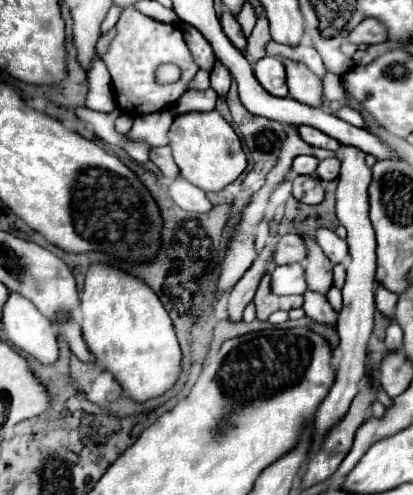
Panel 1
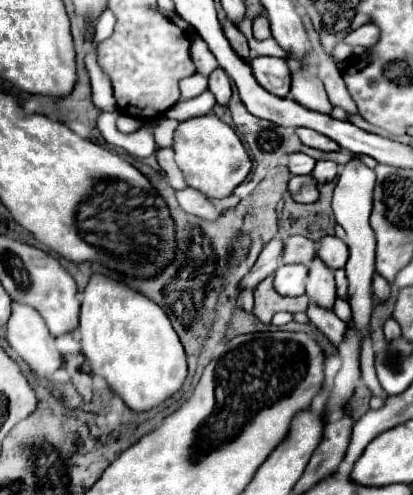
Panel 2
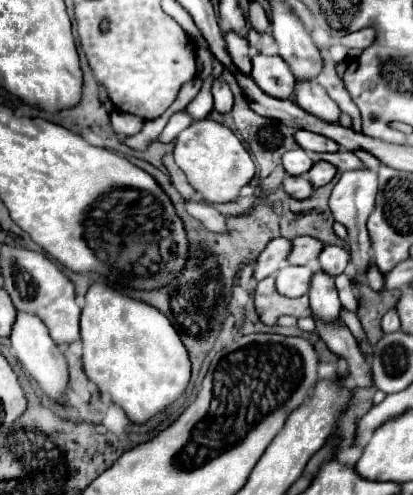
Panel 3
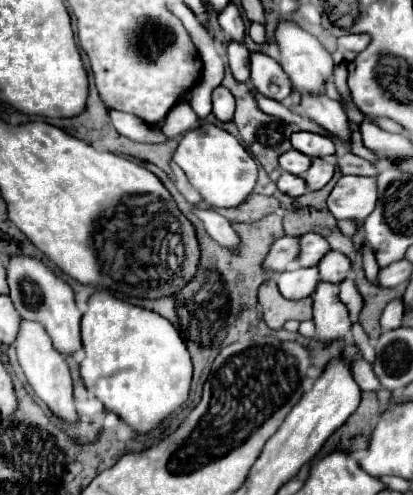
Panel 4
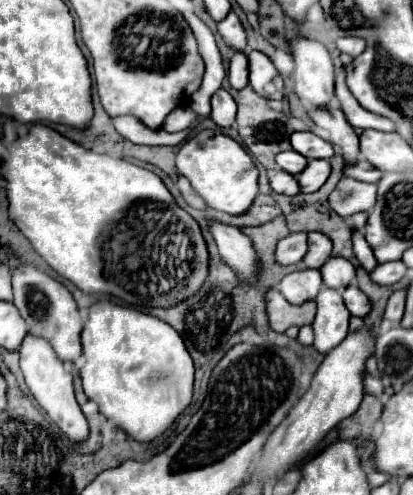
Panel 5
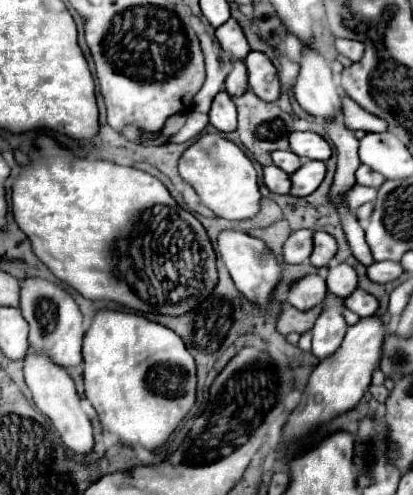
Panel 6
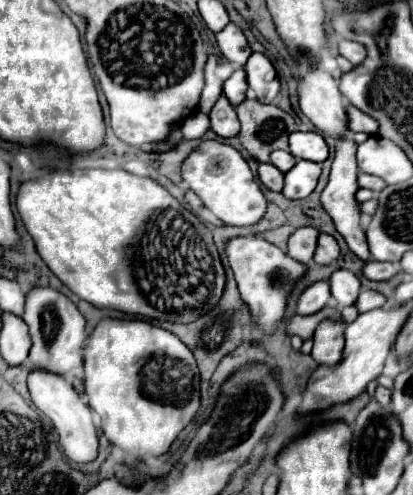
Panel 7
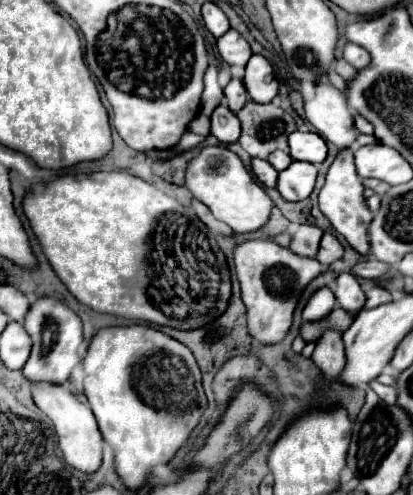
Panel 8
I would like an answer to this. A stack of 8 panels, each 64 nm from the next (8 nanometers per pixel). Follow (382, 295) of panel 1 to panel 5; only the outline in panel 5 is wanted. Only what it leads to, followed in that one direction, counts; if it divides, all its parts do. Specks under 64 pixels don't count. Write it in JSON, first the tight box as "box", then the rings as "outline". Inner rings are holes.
{"box":[352,230,378,272],"outline":[[[354,230],[354,234],[352,234],[352,246],[354,246],[354,254],[356,254],[358,262],[362,264],[362,268],[364,268],[366,272],[370,272],[378,262],[376,262],[376,258],[372,256],[372,248],[368,246],[366,238],[364,238],[360,232],[356,232],[356,230]]]}

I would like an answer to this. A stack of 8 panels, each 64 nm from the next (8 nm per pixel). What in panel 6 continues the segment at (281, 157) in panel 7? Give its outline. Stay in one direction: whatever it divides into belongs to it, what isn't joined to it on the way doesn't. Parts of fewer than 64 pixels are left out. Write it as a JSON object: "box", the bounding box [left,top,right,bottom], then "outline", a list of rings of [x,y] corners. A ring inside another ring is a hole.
{"box":[272,150,300,174],"outline":[[[286,150],[286,152],[272,152],[272,160],[286,174],[292,174],[300,166],[300,158],[294,152],[290,152],[290,150]]]}

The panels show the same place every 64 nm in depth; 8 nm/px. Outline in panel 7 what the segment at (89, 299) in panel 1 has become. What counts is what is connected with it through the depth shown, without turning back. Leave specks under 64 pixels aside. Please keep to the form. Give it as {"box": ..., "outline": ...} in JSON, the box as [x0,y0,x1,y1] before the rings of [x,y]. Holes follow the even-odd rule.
{"box":[86,320,200,468],"outline":[[[102,320],[88,336],[86,396],[100,416],[102,434],[126,450],[124,464],[134,468],[144,456],[162,456],[200,408],[200,372],[194,354],[172,332],[144,320]]]}

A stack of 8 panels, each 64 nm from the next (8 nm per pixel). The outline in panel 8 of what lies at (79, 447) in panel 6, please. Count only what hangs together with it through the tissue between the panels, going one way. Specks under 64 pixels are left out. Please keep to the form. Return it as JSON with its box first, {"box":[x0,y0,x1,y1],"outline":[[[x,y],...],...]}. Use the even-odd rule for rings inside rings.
{"box":[32,384,104,474],"outline":[[[34,384],[32,394],[34,394],[36,406],[52,420],[52,424],[56,428],[58,446],[64,454],[66,464],[70,464],[72,468],[76,468],[84,474],[96,472],[102,466],[104,440],[102,440],[102,434],[98,430],[98,424],[96,424],[96,418],[90,410],[90,406],[76,402],[76,398],[70,394],[68,388],[56,386],[56,384]]]}

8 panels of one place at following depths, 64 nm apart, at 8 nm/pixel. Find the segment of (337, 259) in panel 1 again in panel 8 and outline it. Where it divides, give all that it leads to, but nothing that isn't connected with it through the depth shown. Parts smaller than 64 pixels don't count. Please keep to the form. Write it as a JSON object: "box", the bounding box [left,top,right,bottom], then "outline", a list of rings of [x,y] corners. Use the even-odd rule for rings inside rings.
{"box":[334,272,366,312],"outline":[[[344,272],[336,276],[336,288],[334,288],[334,296],[338,300],[338,306],[344,308],[346,312],[360,312],[364,308],[364,300],[366,294],[362,292],[356,276]]]}

